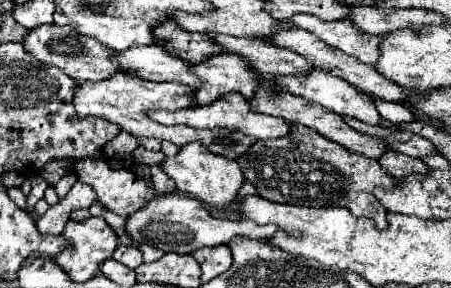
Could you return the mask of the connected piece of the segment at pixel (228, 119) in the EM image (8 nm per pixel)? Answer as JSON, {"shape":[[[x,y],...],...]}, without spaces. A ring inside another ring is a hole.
{"shape":[[[229,92],[227,96],[221,96],[217,98],[213,104],[207,104],[207,106],[195,106],[195,108],[183,108],[183,110],[177,110],[177,112],[169,112],[169,110],[157,110],[157,112],[151,112],[151,118],[159,124],[165,124],[165,126],[177,126],[177,124],[185,124],[185,126],[191,126],[191,128],[229,128],[229,130],[237,130],[237,132],[245,132],[247,136],[253,136],[253,138],[281,138],[289,132],[289,126],[285,120],[281,118],[273,118],[273,116],[267,116],[267,114],[257,114],[249,108],[245,96],[241,96],[239,92]]]}

